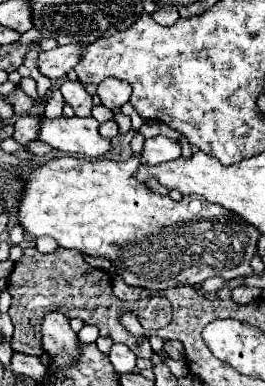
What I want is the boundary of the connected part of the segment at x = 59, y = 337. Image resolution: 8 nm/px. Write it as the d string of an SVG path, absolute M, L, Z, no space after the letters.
M46 313L42 319L42 347L54 357L54 367L74 365L78 357L78 337L70 329L70 319L62 313Z

